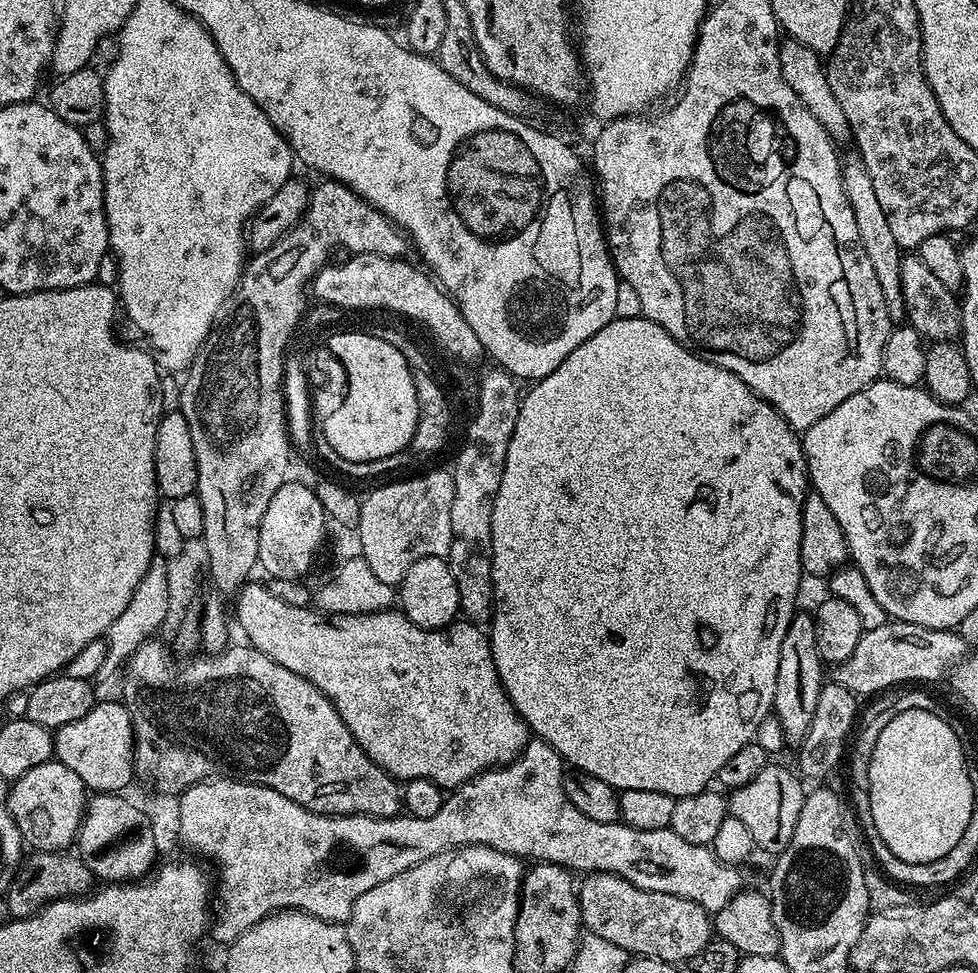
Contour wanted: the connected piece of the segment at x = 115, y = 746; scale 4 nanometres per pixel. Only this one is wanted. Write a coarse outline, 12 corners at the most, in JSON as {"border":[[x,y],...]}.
{"border":[[100,700],[55,729],[54,756],[96,794],[136,770],[127,706]]}

